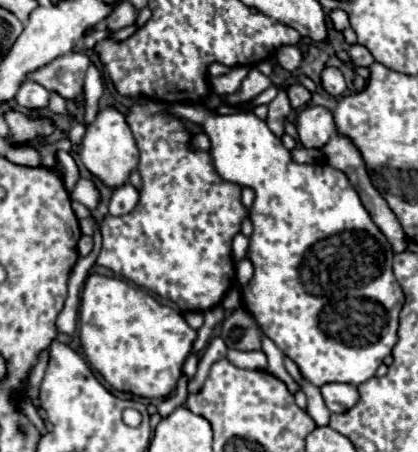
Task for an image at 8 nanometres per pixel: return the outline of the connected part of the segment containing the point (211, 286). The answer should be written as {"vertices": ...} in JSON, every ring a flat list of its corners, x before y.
{"vertices":[[149,102,145,106,135,104,127,114,127,122,141,152,137,168,143,180,141,200,129,214,107,214,103,218,103,246,97,256,97,264,113,270,115,274,121,274,123,278,149,290,151,294,157,294,163,300,171,300,183,312,203,312,219,306,225,292,235,282,231,240,241,230,241,220,247,216,247,210,241,204,241,188,217,176,207,152,193,152,187,148,189,134,183,122,173,116,163,102]]}

